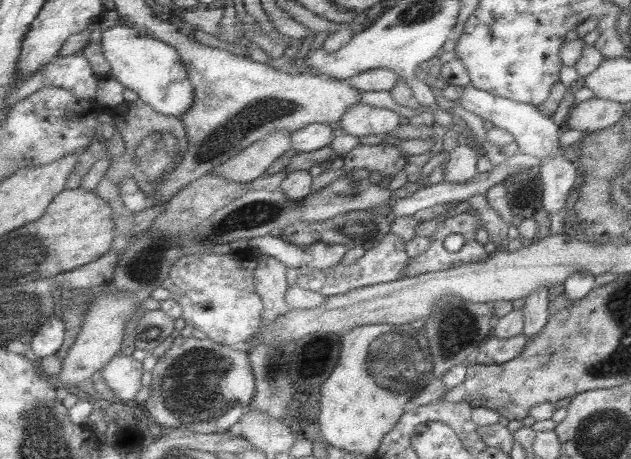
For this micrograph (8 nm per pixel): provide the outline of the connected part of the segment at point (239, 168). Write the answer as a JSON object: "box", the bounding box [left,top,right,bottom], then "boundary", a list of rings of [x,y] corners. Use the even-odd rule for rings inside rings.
{"box":[210,131,290,183],"boundary":[[[275,131],[261,140],[255,141],[231,157],[230,160],[213,167],[210,172],[221,175],[230,181],[250,183],[260,176],[264,176],[268,167],[290,149],[290,132]]]}

